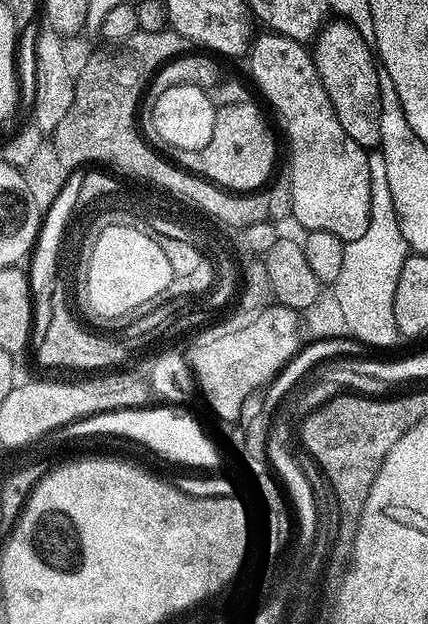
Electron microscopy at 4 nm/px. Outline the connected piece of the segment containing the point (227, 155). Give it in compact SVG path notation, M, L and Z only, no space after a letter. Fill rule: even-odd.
M252 100L217 107L214 134L207 148L182 150L178 146L170 146L170 142L165 142L158 130L152 132L148 145L177 168L183 168L193 176L203 176L217 188L237 194L263 189L269 183L273 175L272 167L276 164L276 136L263 110Z

